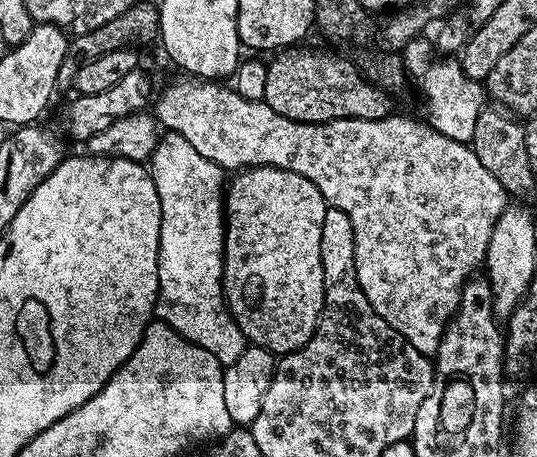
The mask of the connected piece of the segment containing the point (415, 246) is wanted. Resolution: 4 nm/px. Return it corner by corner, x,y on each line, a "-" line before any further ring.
197,77
181,78
175,83
168,84
159,95
157,92
153,100
152,111
159,124
167,132
184,137
184,141
188,141
188,145
192,145
196,153
208,157
208,161
216,161
216,165
220,165
227,172
237,173
247,167
275,167
292,173
300,173
300,177
308,177
308,181
312,181
312,185
320,189
327,204
348,213
352,221
352,229
358,235
356,273
360,281
360,289
364,297
368,297
372,309
376,309
376,313
380,313
380,317
384,317
384,321
388,321
388,325
392,325
392,329
396,329
396,333
406,338
421,355
437,356
442,335
446,332
446,327
454,318
454,314
458,312
462,287
477,272
474,270
477,267
479,270
485,264
488,243
492,241
492,229
496,229
496,221
508,205
506,190
502,188
500,181
496,181
496,177
492,177
492,173
488,173
488,169
484,169
484,165
480,165
480,157
476,157
473,146
450,140
448,136
435,131
429,122
417,123
416,120
405,119
397,113
391,113
384,119
337,119
327,123
292,121
288,117
280,117
280,113
276,113
276,109
269,107
263,100
245,100
233,86
223,85
218,81
203,81

